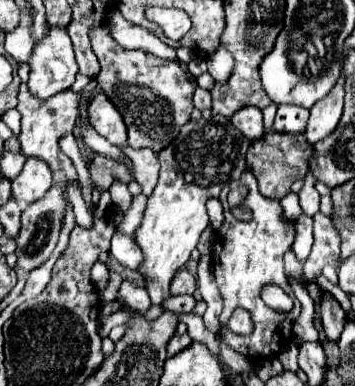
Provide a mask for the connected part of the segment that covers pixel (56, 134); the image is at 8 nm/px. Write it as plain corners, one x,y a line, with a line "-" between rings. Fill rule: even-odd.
92,80
84,89
84,93
77,94
68,90
68,92
60,92
58,96
52,96
50,100
40,100
36,96
30,94
26,82
20,84
20,92
18,92
18,106
16,110
22,114
22,130
18,134
18,142
20,142
20,154
24,158
40,158
44,160
52,172
64,172
66,174
66,180
68,180
68,200
72,202
74,206
74,214
76,214
76,223
82,228
88,228
92,224
92,216
88,212
88,206
80,194
80,186
78,186
78,174
76,174
76,168
72,164
72,160
68,156
64,156
64,152
60,152
58,148
58,138
72,132
74,128
74,122
80,114
80,102
85,99
88,100
94,97
98,92
98,83
96,80

